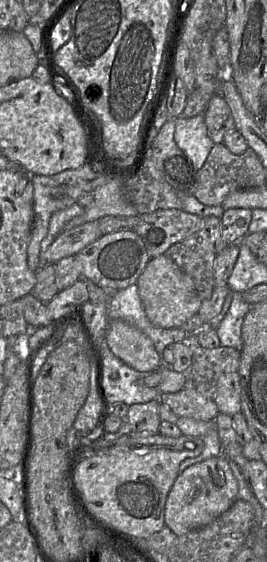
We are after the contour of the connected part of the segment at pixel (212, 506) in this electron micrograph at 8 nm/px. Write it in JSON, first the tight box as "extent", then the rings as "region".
{"extent":[164,455,238,535],"region":[[[225,455],[196,463],[178,474],[164,508],[165,526],[176,535],[203,527],[227,511],[238,495],[238,482]]]}

